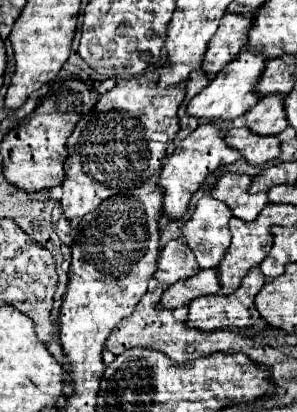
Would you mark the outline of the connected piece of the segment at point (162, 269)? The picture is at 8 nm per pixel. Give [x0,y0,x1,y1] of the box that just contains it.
[154,239,200,285]

